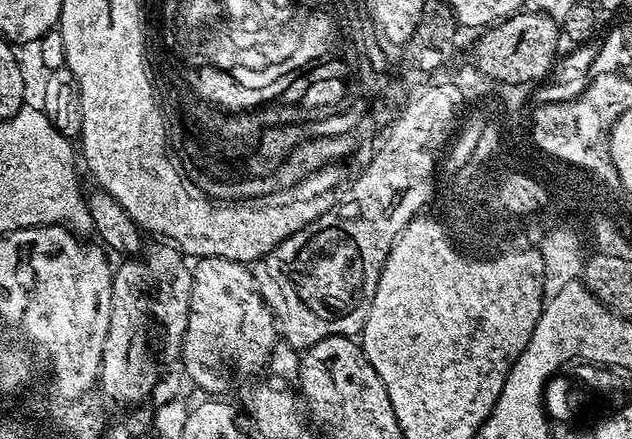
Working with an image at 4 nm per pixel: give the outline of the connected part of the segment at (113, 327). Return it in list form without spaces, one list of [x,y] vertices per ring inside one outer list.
[[[156,241],[143,252],[142,257],[132,257],[112,273],[110,293],[110,329],[106,329],[106,341],[102,345],[98,388],[112,403],[140,405],[156,387],[156,382],[164,375],[164,370],[172,362],[179,360],[184,345],[184,334],[188,324],[190,309],[190,289],[192,273],[179,247],[168,241]]]

